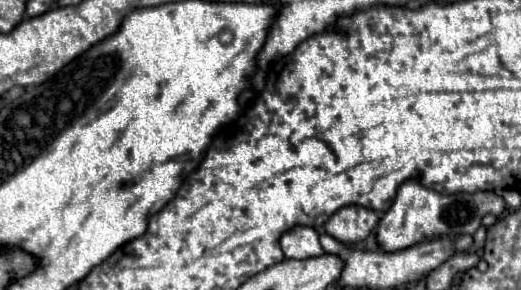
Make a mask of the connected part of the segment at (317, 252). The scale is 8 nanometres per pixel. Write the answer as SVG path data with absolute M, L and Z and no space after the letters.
M294 227L286 231L280 239L280 245L286 259L310 259L324 255L318 233L312 227Z

